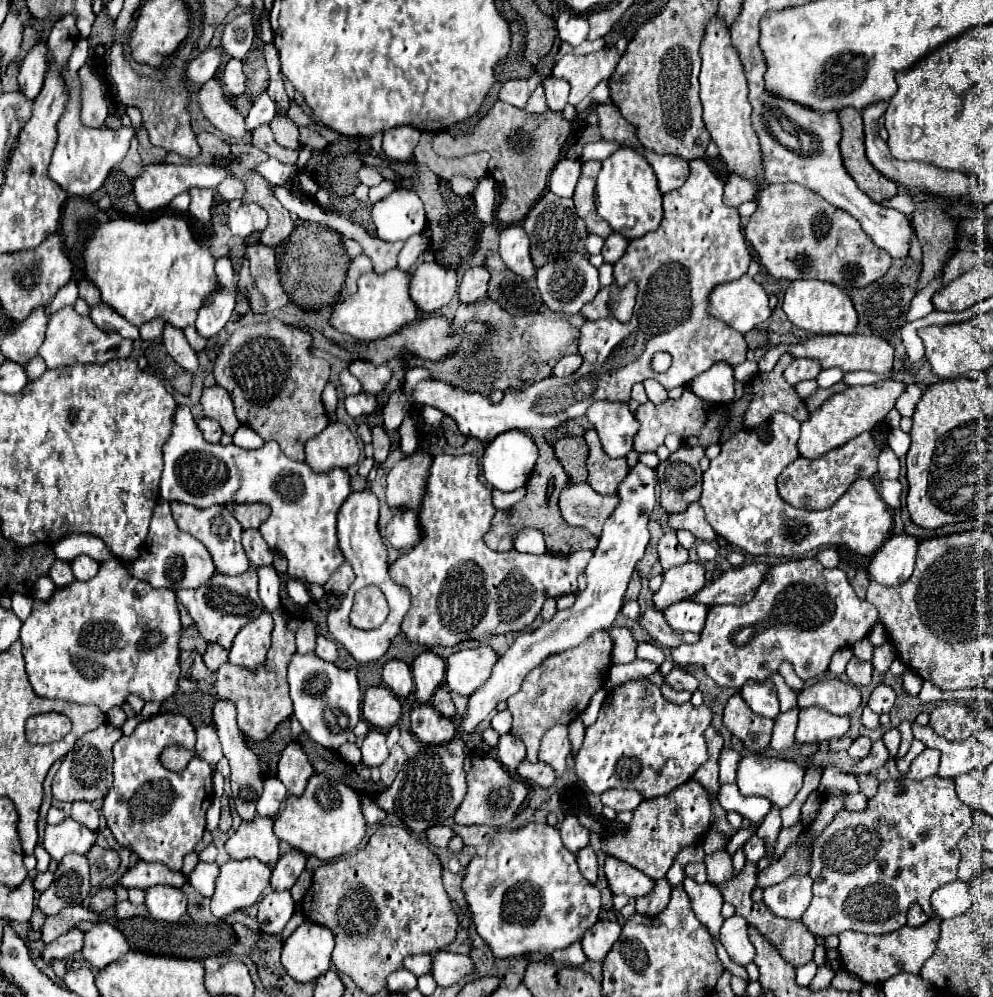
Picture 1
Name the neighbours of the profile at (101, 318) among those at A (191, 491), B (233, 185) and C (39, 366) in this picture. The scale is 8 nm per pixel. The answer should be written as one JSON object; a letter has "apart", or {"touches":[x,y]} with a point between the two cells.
{"A":"apart","B":"apart","C":"apart"}

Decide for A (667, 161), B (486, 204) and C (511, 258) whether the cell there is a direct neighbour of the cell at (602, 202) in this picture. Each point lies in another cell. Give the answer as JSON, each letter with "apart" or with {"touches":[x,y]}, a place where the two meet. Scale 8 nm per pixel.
{"A":{"touches":[652,170]},"B":"apart","C":"apart"}

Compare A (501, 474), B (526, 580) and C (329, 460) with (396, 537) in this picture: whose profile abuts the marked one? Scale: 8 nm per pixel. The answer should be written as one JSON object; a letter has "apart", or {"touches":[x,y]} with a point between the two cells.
{"A":"apart","B":{"touches":[419,533]},"C":"apart"}

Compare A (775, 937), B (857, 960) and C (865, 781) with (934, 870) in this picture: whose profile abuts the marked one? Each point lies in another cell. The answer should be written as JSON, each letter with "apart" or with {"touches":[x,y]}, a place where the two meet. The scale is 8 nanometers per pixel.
{"A":{"touches":[807,928]},"B":{"touches":[871,934]},"C":{"touches":[876,791]}}

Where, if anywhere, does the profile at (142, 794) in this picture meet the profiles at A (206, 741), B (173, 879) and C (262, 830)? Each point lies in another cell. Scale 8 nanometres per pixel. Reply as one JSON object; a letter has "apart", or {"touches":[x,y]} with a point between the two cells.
{"A":{"touches":[204,760]},"B":{"touches":[160,864]},"C":"apart"}

